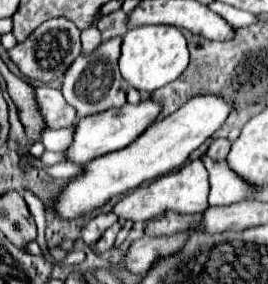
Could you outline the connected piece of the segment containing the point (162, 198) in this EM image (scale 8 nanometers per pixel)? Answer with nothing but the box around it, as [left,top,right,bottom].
[113,159,209,223]

